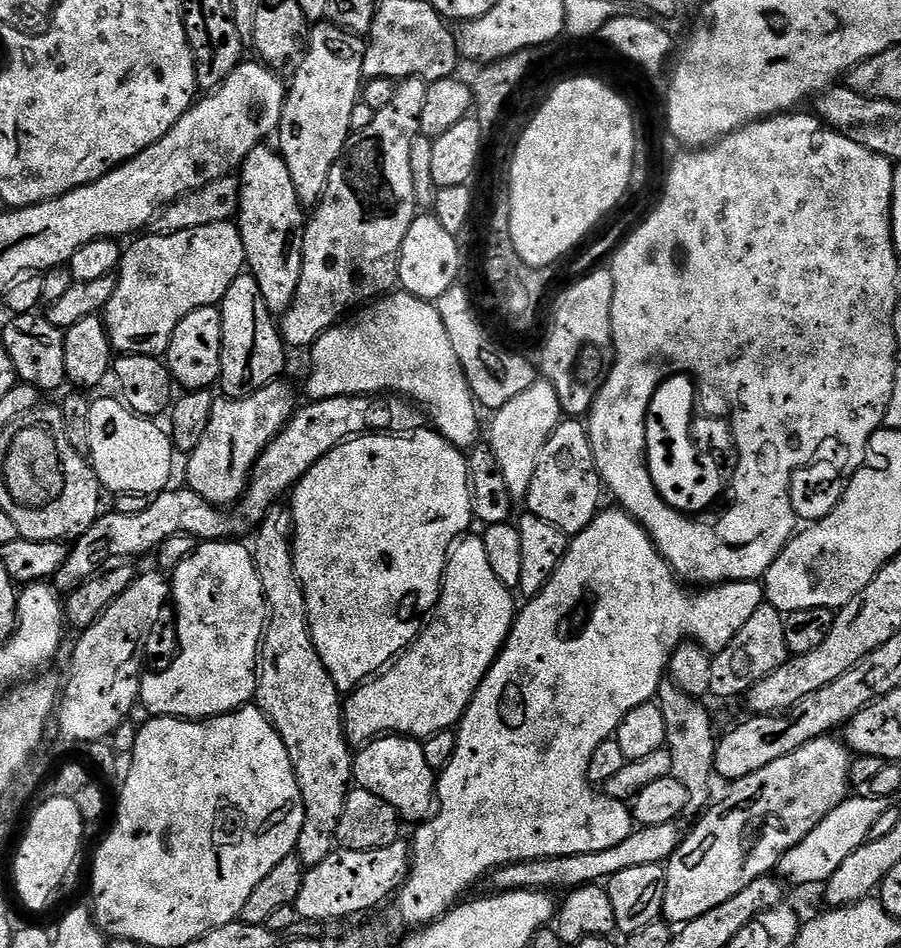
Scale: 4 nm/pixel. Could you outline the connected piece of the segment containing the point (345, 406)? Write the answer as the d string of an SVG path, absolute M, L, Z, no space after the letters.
M335 396L334 398L326 398L325 400L314 400L297 407L292 413L292 417L288 420L288 425L280 431L274 439L266 446L266 450L260 459L252 468L252 475L248 478L248 486L244 489L243 496L240 497L238 503L229 510L224 506L217 506L206 502L187 486L175 488L169 487L167 490L151 497L146 506L146 510L142 510L138 514L122 514L115 510L105 511L90 526L90 530L83 532L80 537L71 545L66 562L62 566L62 570L58 570L58 574L54 577L54 584L61 593L67 594L80 583L81 580L89 580L92 576L101 575L109 567L111 560L120 560L116 562L128 562L131 556L144 556L147 552L155 553L159 549L162 542L166 542L166 538L171 536L192 536L198 542L207 542L209 540L232 540L233 538L244 538L244 536L253 531L262 522L262 518L266 518L266 514L272 509L272 505L281 499L283 494L291 493L296 484L302 479L306 473L310 471L313 464L319 462L324 455L342 444L346 440L351 440L357 436L365 434L376 434L388 424L388 420L384 416L380 416L379 399L372 396Z

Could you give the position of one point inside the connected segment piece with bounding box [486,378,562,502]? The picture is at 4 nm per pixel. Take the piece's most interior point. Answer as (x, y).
(520, 429)

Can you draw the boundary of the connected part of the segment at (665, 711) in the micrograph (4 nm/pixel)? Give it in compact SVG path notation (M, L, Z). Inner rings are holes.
M671 679L660 682L658 703L662 710L662 718L666 718L666 738L664 739L668 753L672 755L672 776L682 782L688 795L689 813L700 814L709 807L708 783L714 780L716 771L716 745L718 731L712 725L712 716L708 708L697 697L686 694Z

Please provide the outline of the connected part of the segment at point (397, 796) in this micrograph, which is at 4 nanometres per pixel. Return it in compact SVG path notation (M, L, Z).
M385 734L363 745L355 753L352 778L355 787L370 790L370 794L378 794L382 802L390 802L401 821L423 822L433 811L438 776L430 766L426 766L424 745L419 739Z

